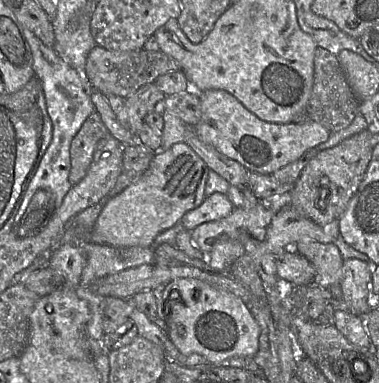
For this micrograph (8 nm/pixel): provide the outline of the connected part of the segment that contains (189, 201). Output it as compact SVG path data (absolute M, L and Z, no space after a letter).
M185 142L156 152L147 170L103 208L90 241L115 248L152 246L161 232L178 224L186 212L201 205L209 171L206 163Z

